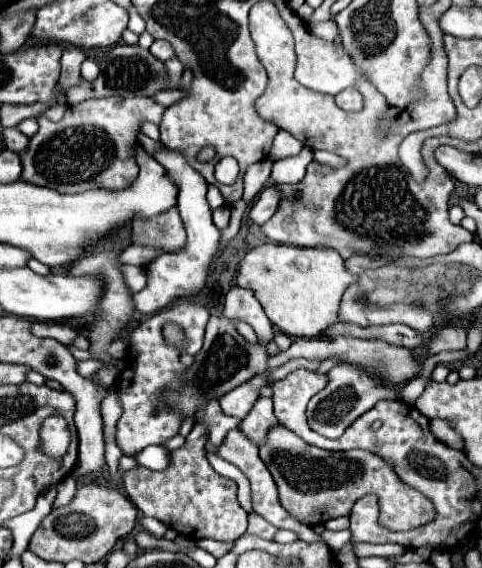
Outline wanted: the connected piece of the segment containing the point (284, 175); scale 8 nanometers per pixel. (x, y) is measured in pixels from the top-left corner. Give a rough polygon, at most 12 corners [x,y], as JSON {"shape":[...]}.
{"shape":[[305,147],[295,157],[273,161],[273,183],[299,183],[313,161]]}

